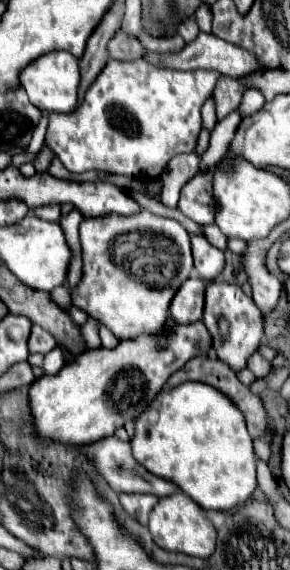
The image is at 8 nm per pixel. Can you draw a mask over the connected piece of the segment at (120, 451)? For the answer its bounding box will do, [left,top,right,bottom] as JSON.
[82,436,180,498]

